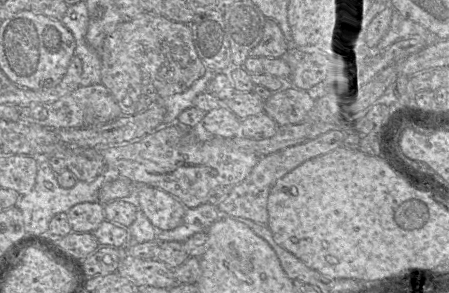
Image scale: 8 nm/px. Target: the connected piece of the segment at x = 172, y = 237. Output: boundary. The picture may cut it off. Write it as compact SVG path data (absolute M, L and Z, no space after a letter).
M209 203L193 209L186 209L183 223L174 230L157 231L157 240L161 242L184 243L198 233L206 233L208 228L221 217L218 206Z

